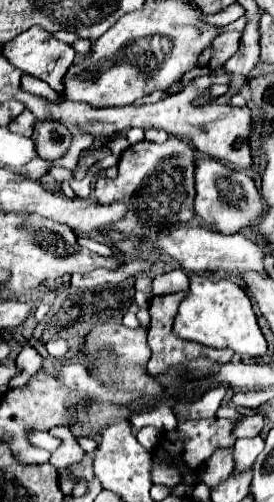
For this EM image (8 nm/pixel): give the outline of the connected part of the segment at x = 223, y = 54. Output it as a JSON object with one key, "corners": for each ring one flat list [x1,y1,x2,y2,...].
{"corners":[[227,31,227,33,217,35,213,39,213,57,209,65,211,67,215,67,217,63,225,65,225,61,231,59,231,55,235,55,235,51,239,49,239,39,241,39,239,31]]}

